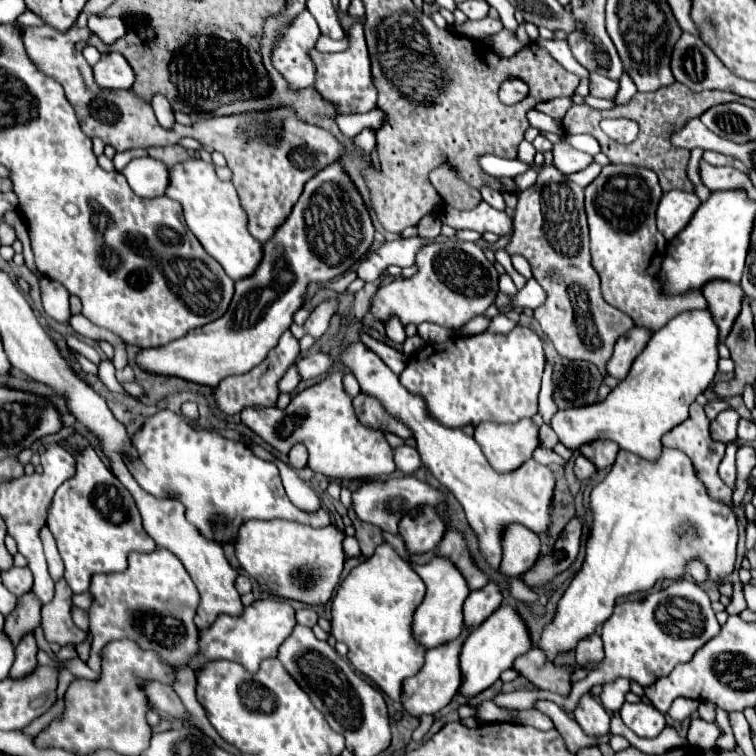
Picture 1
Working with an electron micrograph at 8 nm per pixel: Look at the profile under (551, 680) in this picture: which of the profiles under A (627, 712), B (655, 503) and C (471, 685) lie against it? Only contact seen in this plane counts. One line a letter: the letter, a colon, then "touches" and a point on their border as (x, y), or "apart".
A: apart
B: touches (543, 654)
C: touches (520, 655)

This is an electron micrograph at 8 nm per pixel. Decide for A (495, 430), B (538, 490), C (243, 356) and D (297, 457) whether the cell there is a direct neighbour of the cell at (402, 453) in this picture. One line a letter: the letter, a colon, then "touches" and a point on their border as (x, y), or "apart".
A: apart
B: touches (419, 456)
C: apart
D: apart

